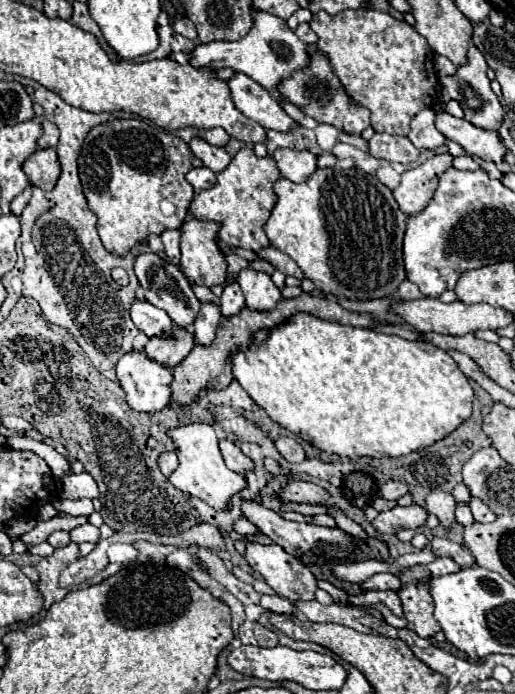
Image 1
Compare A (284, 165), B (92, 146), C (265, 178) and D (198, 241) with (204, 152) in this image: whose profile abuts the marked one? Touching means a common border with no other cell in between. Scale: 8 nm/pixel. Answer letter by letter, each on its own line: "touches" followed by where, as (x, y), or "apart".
A: apart
B: touches (190, 150)
C: touches (226, 167)
D: apart

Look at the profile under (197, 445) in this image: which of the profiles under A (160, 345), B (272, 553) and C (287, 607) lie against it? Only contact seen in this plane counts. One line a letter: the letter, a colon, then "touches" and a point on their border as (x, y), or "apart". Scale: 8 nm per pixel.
A: apart
B: apart
C: apart

